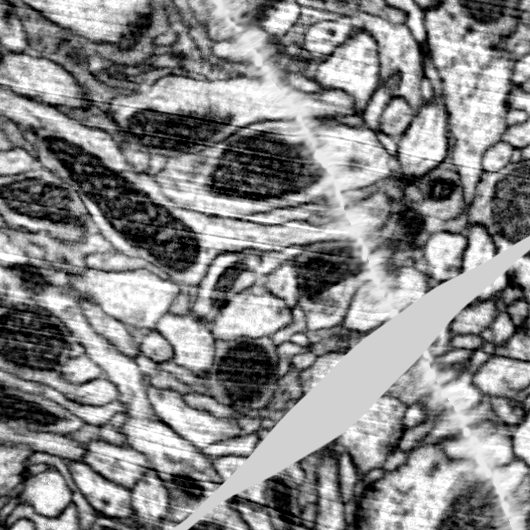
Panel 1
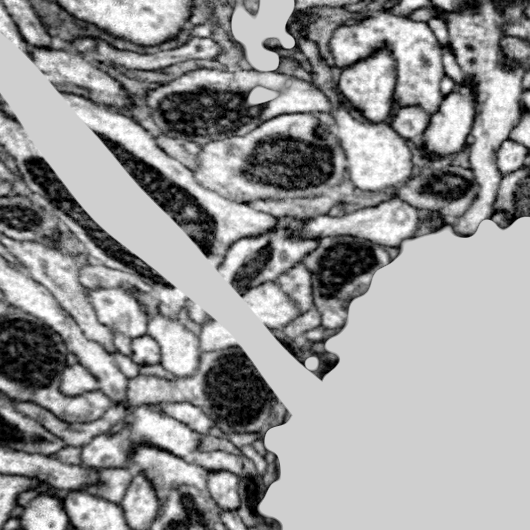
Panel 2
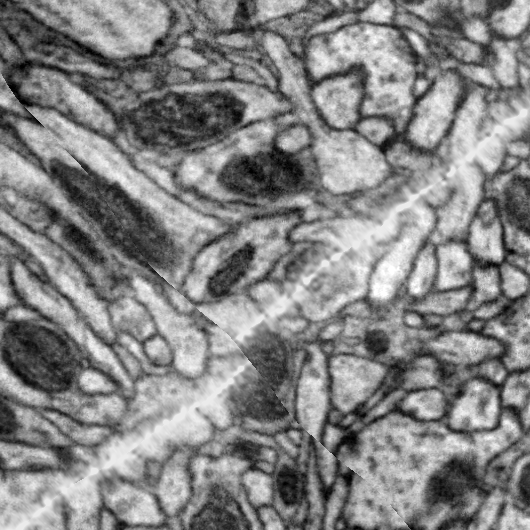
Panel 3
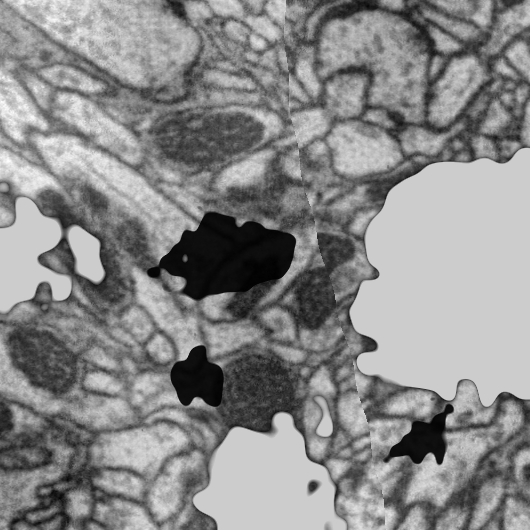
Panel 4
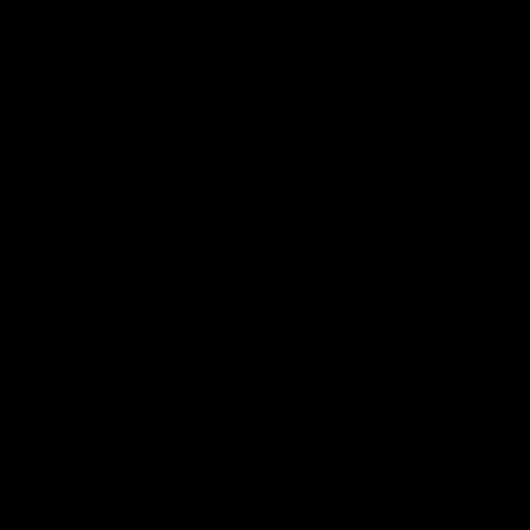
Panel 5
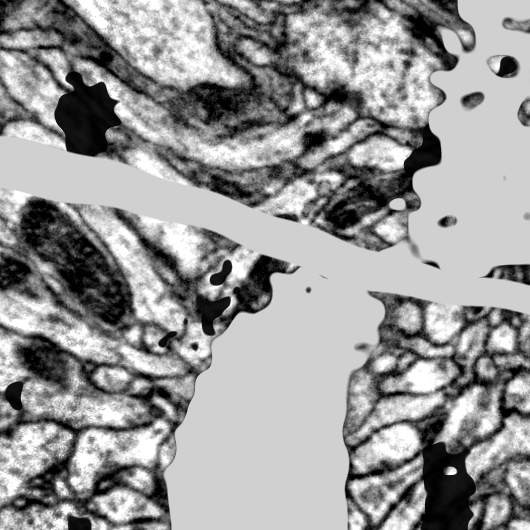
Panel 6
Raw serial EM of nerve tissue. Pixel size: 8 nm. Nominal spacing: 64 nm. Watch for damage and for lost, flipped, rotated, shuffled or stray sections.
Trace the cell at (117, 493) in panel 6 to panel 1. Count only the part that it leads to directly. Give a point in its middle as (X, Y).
(109, 499)

